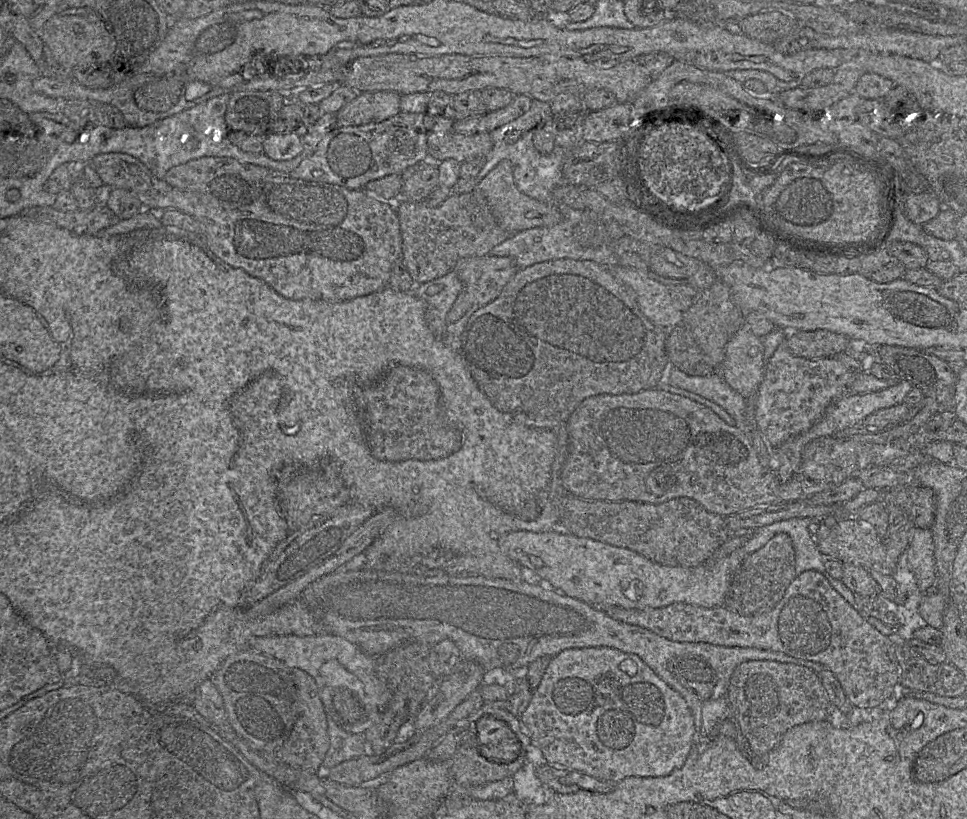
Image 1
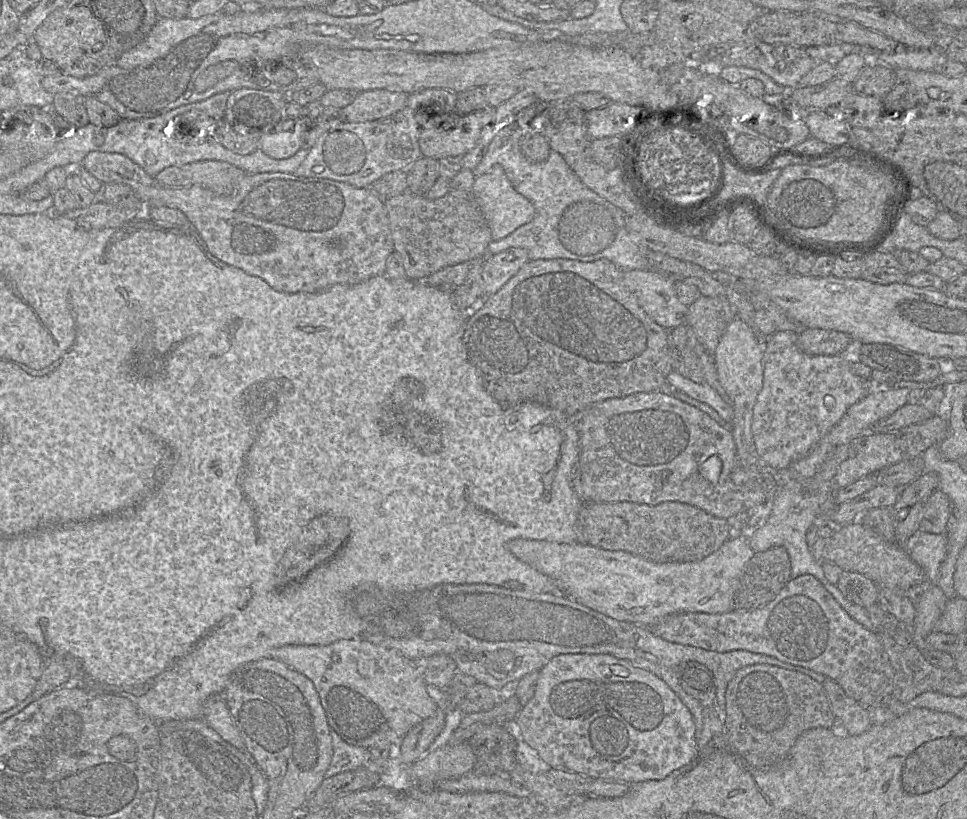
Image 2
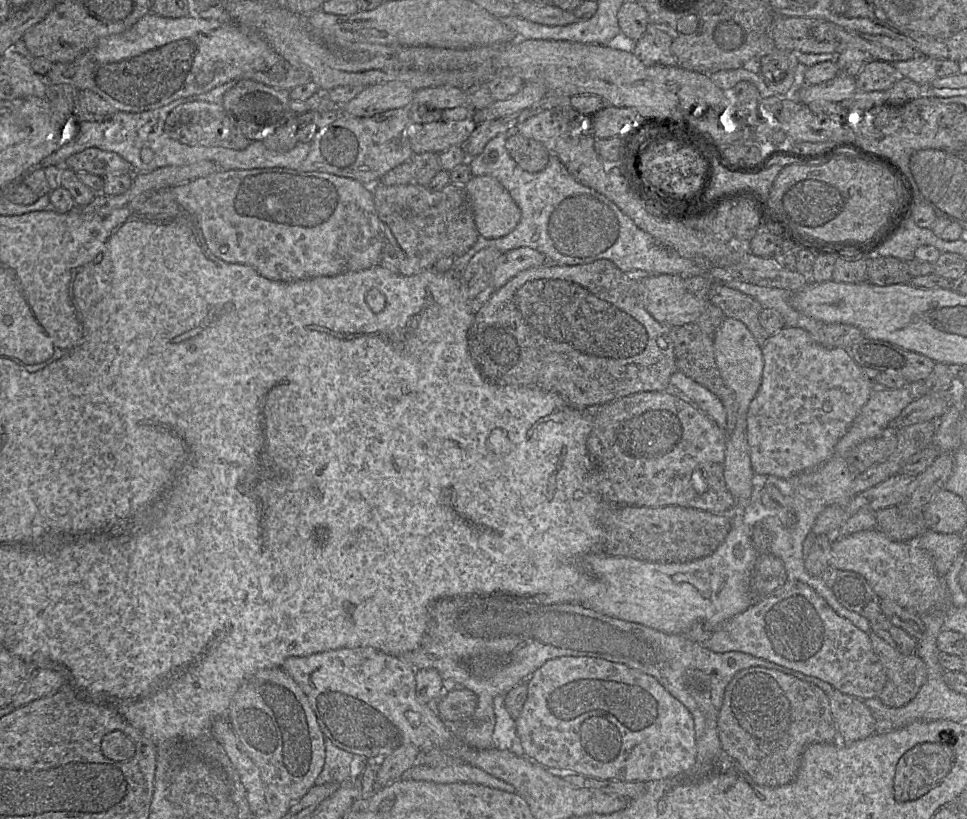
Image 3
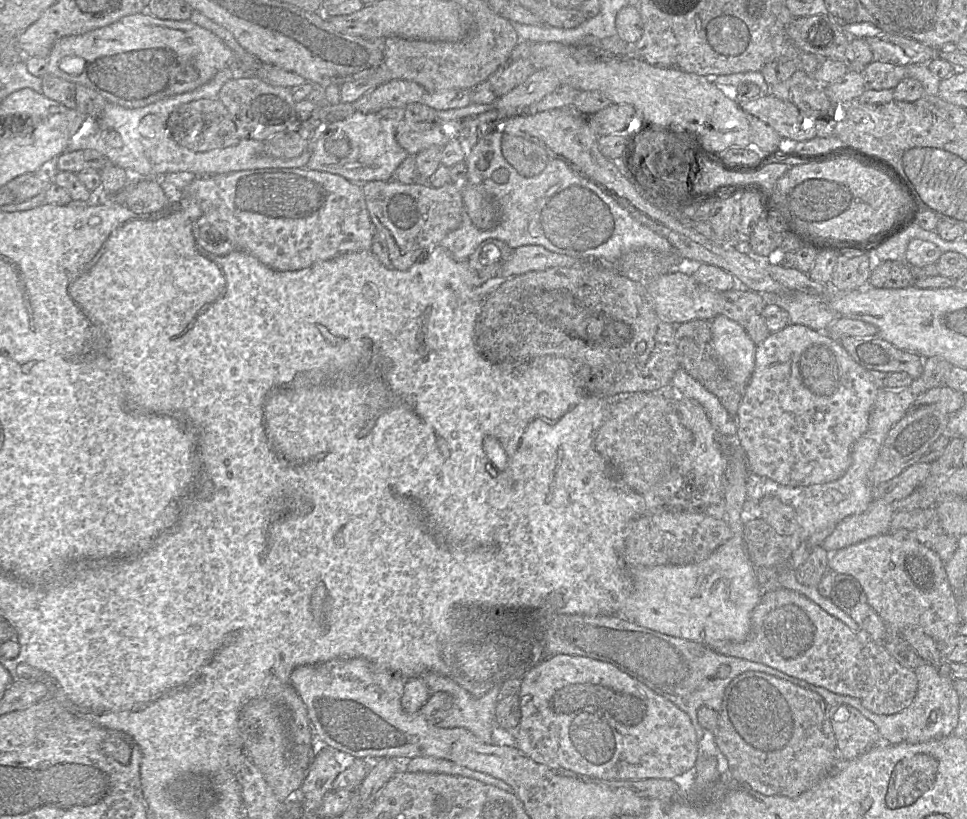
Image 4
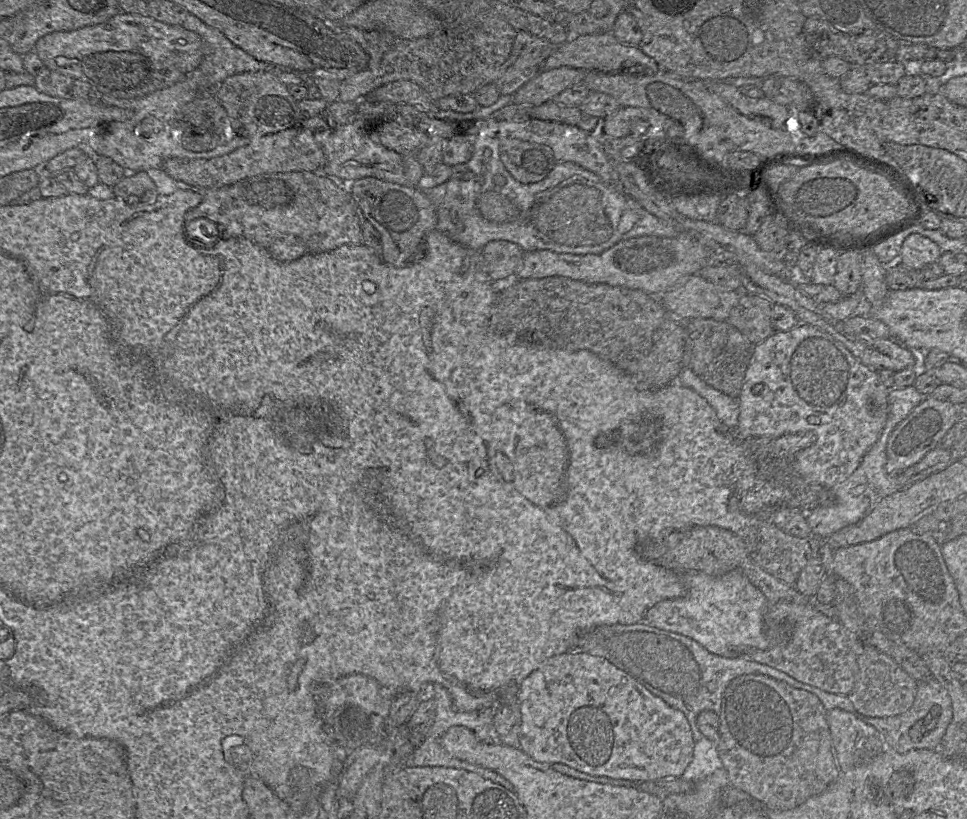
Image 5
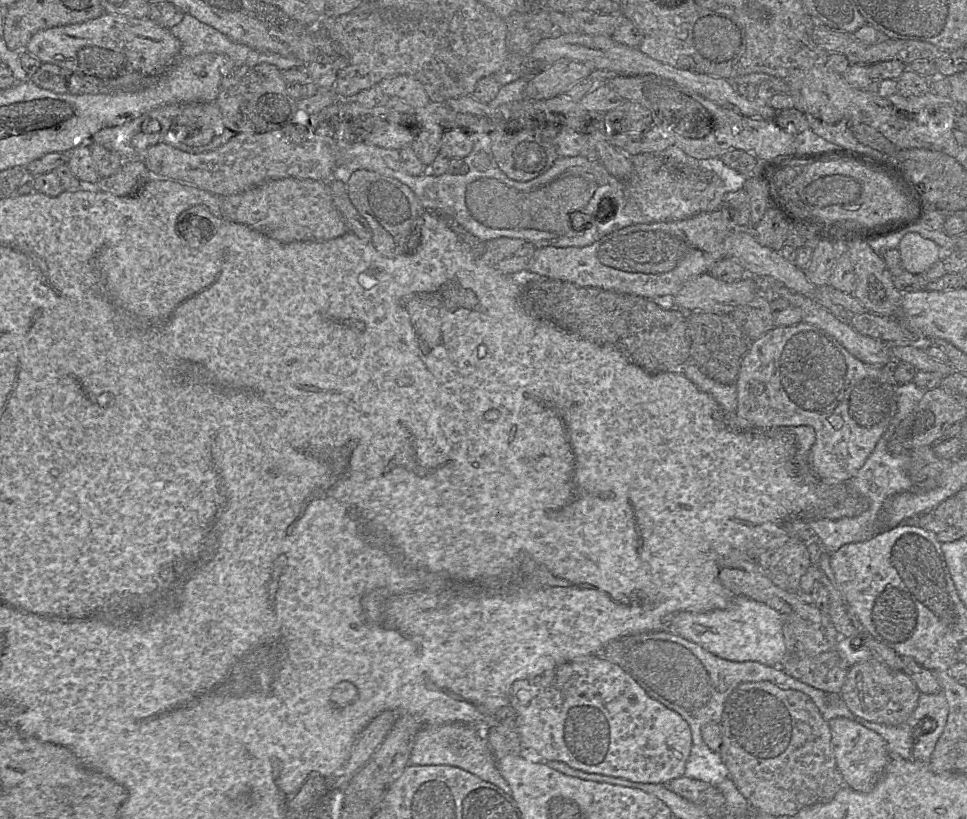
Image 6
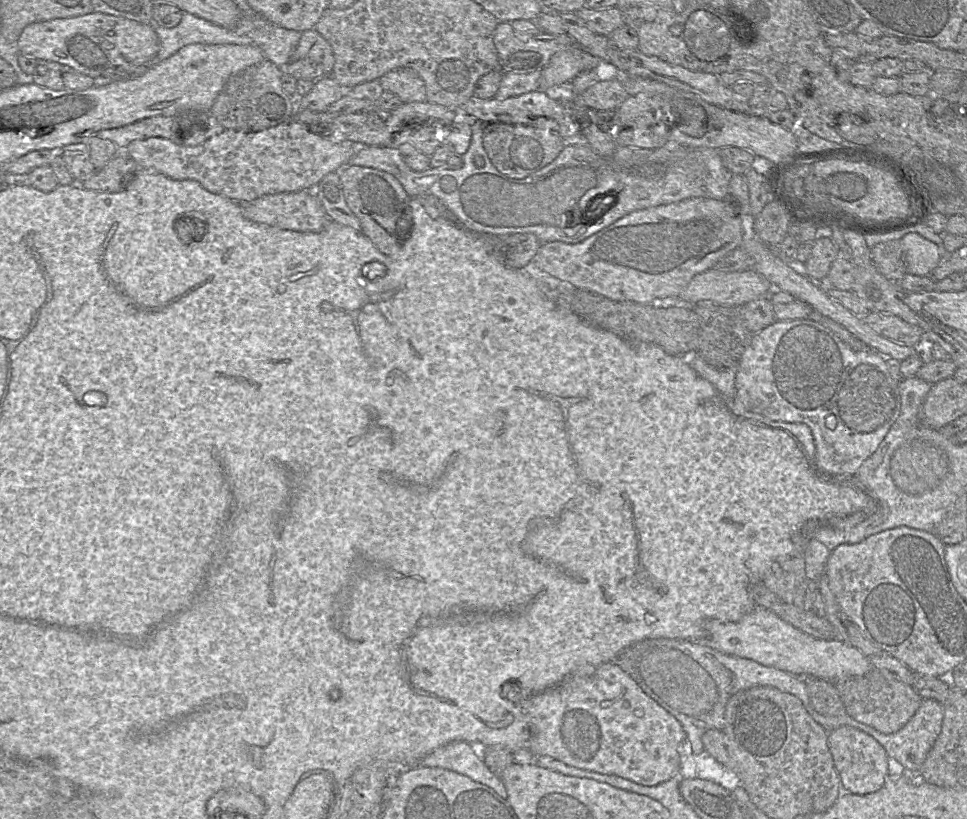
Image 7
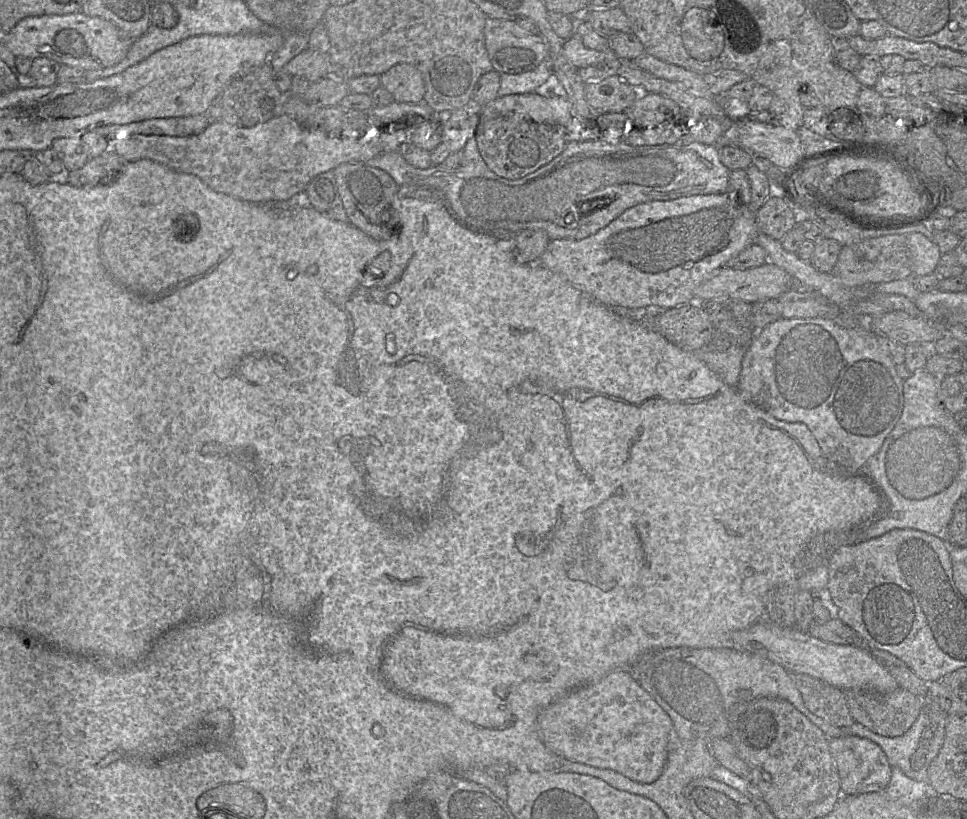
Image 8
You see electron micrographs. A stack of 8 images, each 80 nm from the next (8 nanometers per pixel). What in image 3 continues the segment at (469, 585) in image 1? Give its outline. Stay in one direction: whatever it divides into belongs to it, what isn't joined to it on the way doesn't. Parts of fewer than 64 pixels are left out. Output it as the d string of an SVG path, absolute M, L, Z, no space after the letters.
M495 594L445 597L436 601L431 607L429 628L422 643L416 649L400 655L400 658L416 671L435 669L443 680L453 680L476 694L478 702L474 713L468 718L453 721L456 726L451 728L451 732L460 743L475 749L488 749L492 747L492 732L495 725L494 698L498 695L505 695L512 687L526 681L546 661L562 656L603 659L624 664L654 677L690 712L694 722L696 744L705 731L706 719L697 702L685 687L687 668L699 668L710 677L711 702L716 710L719 710L723 704L726 686L739 671L762 667L784 673L785 669L785 667L766 659L739 651L716 653L684 636L666 634L638 623L610 617L580 603L544 605L530 598L514 598Z

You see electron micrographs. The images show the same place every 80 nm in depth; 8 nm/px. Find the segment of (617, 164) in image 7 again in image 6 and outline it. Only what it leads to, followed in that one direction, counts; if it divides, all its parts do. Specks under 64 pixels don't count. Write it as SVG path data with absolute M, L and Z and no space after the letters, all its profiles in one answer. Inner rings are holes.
M473 132L470 133L470 137L473 149L463 158L469 168L466 174L446 172L435 176L426 172L413 176L404 170L399 150L385 149L363 142L336 144L336 167L351 172L369 170L399 180L414 192L425 210L454 220L482 241L500 237L519 238L531 242L537 249L547 246L584 247L629 225L677 221L718 210L724 196L743 189L749 176L727 167L720 157L697 160L680 148L669 147L662 152L631 156L633 170L627 180L619 180L612 176L599 160L590 160L583 156L559 156L545 173L530 181L519 182L507 177L498 167L491 151L489 134ZM480 151L484 151L490 161L489 167L484 171L479 171L474 165L474 159Z

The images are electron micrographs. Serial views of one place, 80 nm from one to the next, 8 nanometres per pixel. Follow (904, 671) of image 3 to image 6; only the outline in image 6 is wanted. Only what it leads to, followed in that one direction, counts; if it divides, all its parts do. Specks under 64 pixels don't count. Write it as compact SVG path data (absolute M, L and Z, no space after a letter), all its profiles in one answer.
M870 657L849 668L840 694L853 714L868 721L894 726L905 722L911 716L921 692L902 670L890 668Z

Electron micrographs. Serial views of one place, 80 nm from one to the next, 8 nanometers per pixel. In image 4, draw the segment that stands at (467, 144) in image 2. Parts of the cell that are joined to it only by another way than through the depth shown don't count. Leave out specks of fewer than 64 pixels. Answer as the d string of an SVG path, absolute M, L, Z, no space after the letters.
M406 121L398 126L396 132L396 141L412 156L433 146L444 147L453 137L455 136L445 134L439 126L426 130L413 130L412 125Z

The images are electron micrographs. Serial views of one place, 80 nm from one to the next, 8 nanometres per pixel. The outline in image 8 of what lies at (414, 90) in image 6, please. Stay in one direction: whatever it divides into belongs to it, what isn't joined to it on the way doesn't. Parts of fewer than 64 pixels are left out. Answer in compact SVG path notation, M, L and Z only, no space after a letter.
M394 65L380 75L380 85L400 103L419 104L424 102L425 83L421 72L413 65Z

